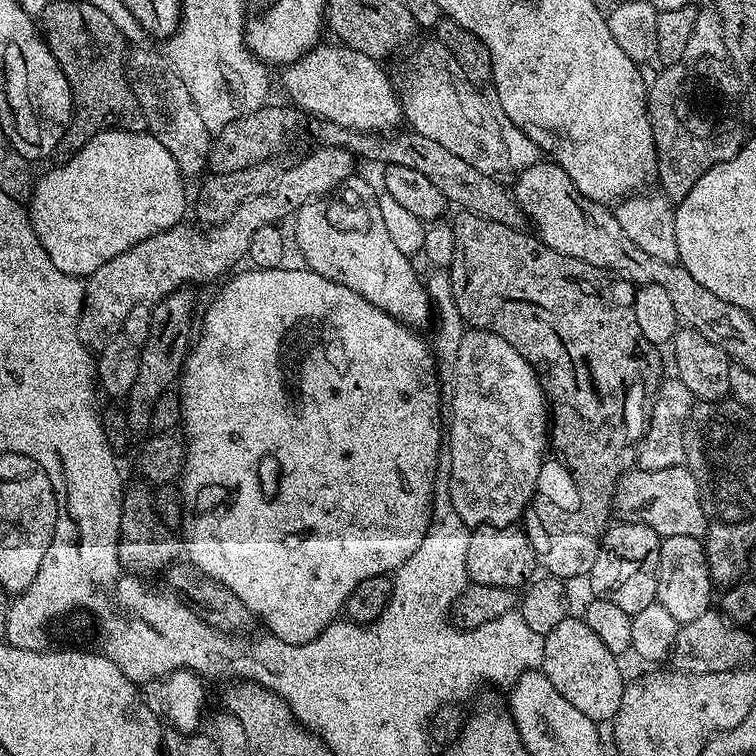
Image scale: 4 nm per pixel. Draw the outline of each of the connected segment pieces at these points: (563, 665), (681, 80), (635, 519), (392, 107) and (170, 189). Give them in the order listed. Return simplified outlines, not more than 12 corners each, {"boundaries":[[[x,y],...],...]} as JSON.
{"boundaries":[[[579,615],[544,636],[542,671],[595,722],[615,720],[626,677]],[[715,10],[647,85],[678,202],[738,154],[742,85]],[[687,466],[625,472],[614,516],[661,538],[708,533]],[[317,43],[287,65],[305,114],[355,132],[401,123],[375,56]],[[100,132],[26,211],[62,274],[185,219],[170,150]]]}

